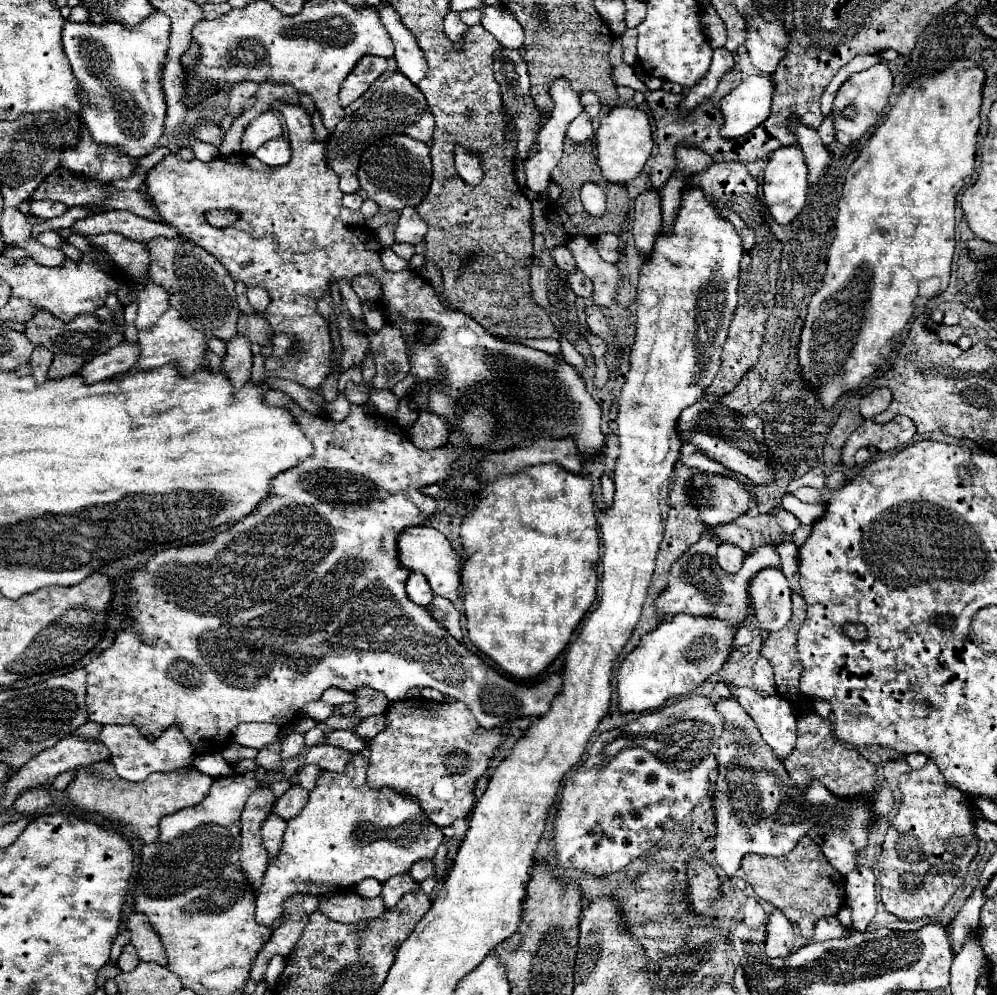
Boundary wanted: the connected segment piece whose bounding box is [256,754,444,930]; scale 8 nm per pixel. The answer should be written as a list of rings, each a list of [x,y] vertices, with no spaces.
[[[356,754],[344,772],[324,772],[318,780],[318,786],[310,792],[308,804],[298,812],[298,816],[288,820],[280,852],[270,860],[264,874],[264,884],[256,898],[256,922],[272,930],[280,928],[284,924],[282,902],[296,894],[324,896],[332,892],[344,892],[364,878],[376,878],[378,882],[384,882],[396,874],[408,874],[414,862],[432,860],[442,842],[442,830],[424,816],[414,800],[398,796],[398,792],[392,792],[390,788],[368,788],[366,762],[360,754]]]

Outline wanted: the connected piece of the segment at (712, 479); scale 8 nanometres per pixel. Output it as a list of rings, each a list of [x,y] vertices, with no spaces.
[[[700,472],[690,480],[688,498],[698,508],[706,528],[734,522],[748,512],[748,490],[734,476]]]

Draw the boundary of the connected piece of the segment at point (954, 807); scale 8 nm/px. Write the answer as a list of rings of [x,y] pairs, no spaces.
[[[926,762],[924,768],[912,770],[910,774],[900,776],[900,792],[902,804],[898,808],[892,826],[886,832],[886,840],[882,844],[880,862],[880,898],[884,908],[898,916],[904,922],[916,922],[922,918],[934,918],[942,912],[946,902],[952,898],[956,888],[964,882],[966,870],[974,854],[978,852],[976,836],[972,834],[972,820],[968,820],[968,804],[972,802],[964,792],[950,786],[936,764]]]

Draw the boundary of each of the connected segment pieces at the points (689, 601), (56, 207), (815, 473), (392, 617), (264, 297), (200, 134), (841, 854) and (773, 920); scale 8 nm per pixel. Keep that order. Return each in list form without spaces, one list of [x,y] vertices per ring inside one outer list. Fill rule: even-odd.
[[[704,532],[702,538],[690,546],[688,552],[684,552],[670,568],[670,580],[666,588],[654,598],[654,612],[658,616],[676,616],[676,614],[690,614],[690,616],[704,616],[704,618],[720,618],[728,620],[734,628],[734,632],[744,624],[746,612],[748,612],[748,596],[746,586],[748,580],[764,566],[780,566],[780,554],[778,554],[778,542],[764,542],[758,548],[754,548],[752,554],[746,556],[742,568],[736,574],[724,572],[716,564],[716,548],[720,540],[708,540],[708,534]]]
[[[40,200],[40,202],[32,202],[32,214],[36,214],[38,218],[56,218],[56,216],[62,216],[64,212],[68,210],[68,206],[64,204],[58,204],[58,202],[50,202],[50,200]]]
[[[812,468],[812,470],[810,470],[808,474],[804,474],[802,478],[793,480],[788,485],[788,492],[794,493],[798,488],[804,486],[822,490],[822,488],[824,488],[824,484],[826,484],[826,474],[824,474],[820,468]]]
[[[266,390],[264,392],[264,404],[274,408],[286,408],[306,438],[314,444],[314,454],[308,456],[304,462],[300,462],[296,468],[290,468],[286,472],[280,472],[270,480],[270,492],[268,496],[240,522],[232,524],[226,532],[216,534],[210,540],[198,542],[198,544],[186,544],[186,546],[172,546],[168,550],[162,550],[154,554],[144,568],[134,568],[126,572],[126,608],[128,616],[132,618],[132,632],[120,630],[114,636],[114,642],[110,648],[100,652],[88,666],[88,696],[86,696],[86,708],[88,720],[98,724],[132,724],[138,728],[142,736],[154,736],[158,738],[166,728],[178,726],[180,732],[196,746],[200,746],[200,740],[212,740],[212,742],[226,742],[230,738],[230,730],[238,726],[240,722],[274,722],[274,724],[288,724],[292,722],[302,706],[306,702],[318,700],[326,688],[342,688],[346,692],[354,692],[360,686],[370,686],[374,690],[380,690],[388,696],[390,702],[404,700],[404,694],[412,686],[432,686],[440,690],[442,694],[460,700],[468,704],[474,718],[484,728],[496,728],[508,724],[514,716],[544,716],[550,712],[554,696],[562,690],[562,674],[550,674],[540,680],[540,684],[524,686],[516,684],[514,680],[494,672],[484,660],[478,660],[476,654],[472,654],[464,644],[458,640],[452,640],[440,624],[424,612],[422,606],[410,602],[404,590],[404,582],[410,576],[408,568],[400,564],[398,556],[398,536],[412,526],[424,524],[428,518],[432,518],[438,512],[436,500],[422,490],[432,484],[444,484],[450,478],[454,478],[452,470],[458,470],[460,452],[456,446],[446,444],[432,450],[420,450],[412,444],[412,440],[398,430],[398,424],[388,422],[390,418],[380,414],[366,414],[362,406],[352,406],[350,414],[342,422],[330,420],[326,414],[312,414],[304,408],[300,408],[286,392],[282,390]]]
[[[250,288],[248,290],[248,300],[250,300],[250,304],[254,306],[256,312],[264,312],[270,304],[270,298],[262,288]]]
[[[203,120],[202,124],[194,126],[194,128],[192,128],[192,134],[194,134],[196,138],[204,140],[204,142],[214,144],[214,146],[220,146],[220,142],[222,142],[222,130],[208,120]]]
[[[720,698],[716,702],[718,714],[724,718],[724,730],[718,740],[718,782],[716,782],[716,862],[722,866],[728,878],[732,878],[740,866],[740,860],[748,852],[782,856],[788,854],[802,836],[806,836],[814,824],[822,828],[822,846],[826,858],[840,874],[852,872],[860,858],[866,854],[870,826],[876,818],[886,818],[894,808],[894,792],[888,782],[882,782],[874,796],[834,796],[820,780],[812,780],[806,790],[796,790],[782,760],[762,740],[754,720],[742,710],[734,698]]]
[[[774,908],[766,924],[766,942],[764,942],[766,956],[770,958],[788,956],[794,942],[796,942],[796,934],[794,934],[792,922],[784,916],[780,908]]]

